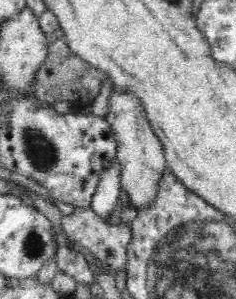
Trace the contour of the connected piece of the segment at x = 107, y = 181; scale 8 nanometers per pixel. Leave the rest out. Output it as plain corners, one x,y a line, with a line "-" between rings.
117,157
107,164
99,177
92,205
90,206
102,219
109,221
116,209
122,190
122,167

